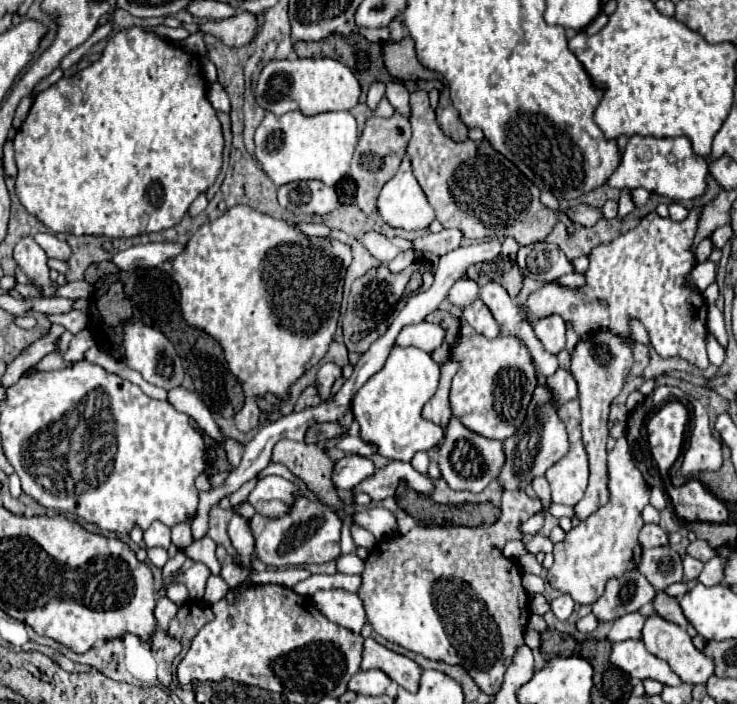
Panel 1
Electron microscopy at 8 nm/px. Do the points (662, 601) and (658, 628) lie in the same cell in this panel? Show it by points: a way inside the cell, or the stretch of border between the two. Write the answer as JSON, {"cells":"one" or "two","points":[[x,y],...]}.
{"cells":"two","points":[[654,613],[660,615],[663,619],[666,619],[671,623],[676,623],[677,625],[679,625],[679,627],[682,627],[684,630],[686,630]]}

